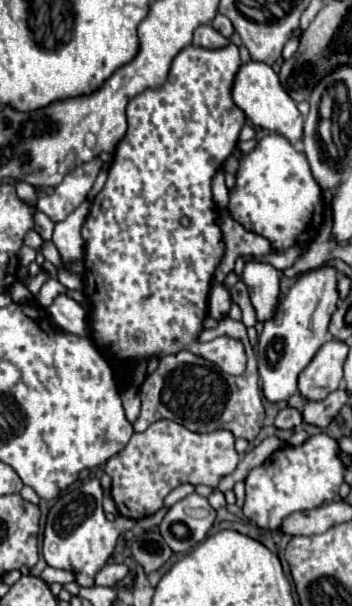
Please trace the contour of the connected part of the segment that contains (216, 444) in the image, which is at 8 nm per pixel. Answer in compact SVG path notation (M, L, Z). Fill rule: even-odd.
M157 421L145 433L133 433L127 447L103 465L103 471L111 475L111 495L119 515L129 519L143 519L163 507L163 499L179 485L209 485L215 487L225 475L229 475L237 463L235 439L229 431L217 433L191 433L175 421Z

